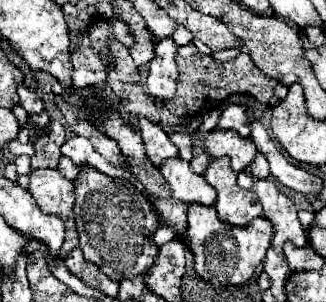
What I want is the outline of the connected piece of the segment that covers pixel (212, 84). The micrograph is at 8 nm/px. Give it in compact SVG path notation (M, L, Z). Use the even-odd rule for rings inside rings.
M189 43L177 49L175 63L179 67L179 85L173 101L165 103L167 109L177 115L177 117L187 117L195 115L195 107L199 111L211 111L215 109L221 101L225 101L229 95L253 95L259 103L267 103L273 95L273 89L277 81L271 81L263 71L255 67L251 57L247 53L241 53L239 57L227 61L227 63L217 63L213 57L199 53L199 49Z

